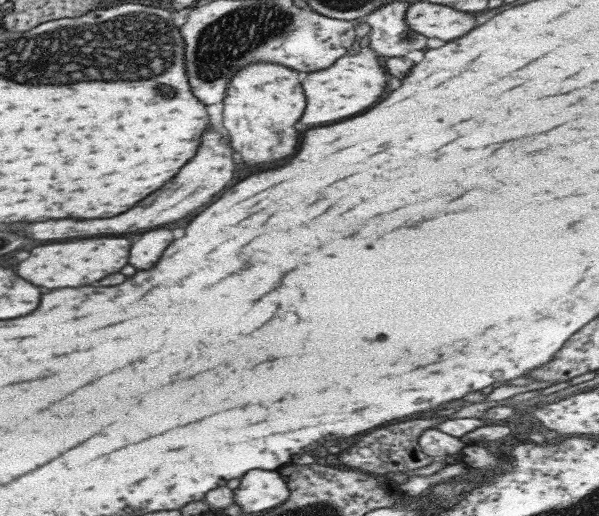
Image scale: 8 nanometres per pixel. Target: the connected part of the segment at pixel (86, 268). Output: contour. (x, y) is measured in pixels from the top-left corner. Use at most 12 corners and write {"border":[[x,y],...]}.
{"border":[[128,239],[40,245],[16,265],[32,285],[90,285],[126,265]]}

